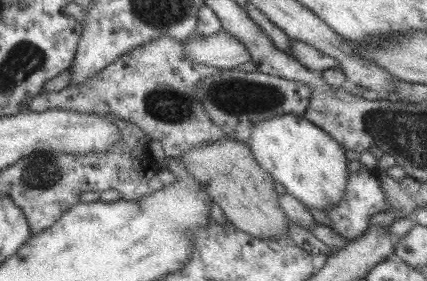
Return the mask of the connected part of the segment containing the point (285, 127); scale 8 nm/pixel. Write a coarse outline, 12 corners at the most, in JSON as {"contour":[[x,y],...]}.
{"contour":[[303,116],[252,126],[258,165],[305,208],[344,196],[345,149]]}

